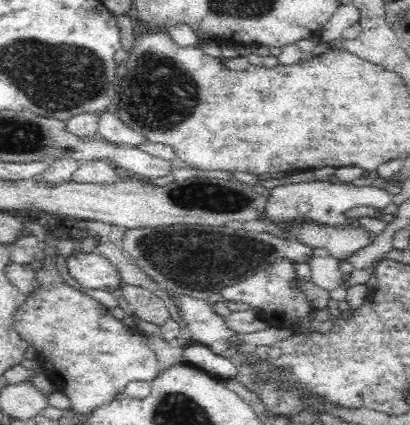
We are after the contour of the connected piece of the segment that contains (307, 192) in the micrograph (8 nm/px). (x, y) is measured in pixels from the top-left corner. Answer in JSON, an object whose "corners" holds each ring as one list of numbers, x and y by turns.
{"corners":[[330,181,288,182,270,189,270,195,264,202,267,216,274,221,297,221,299,217,314,219,316,222,342,223,344,212,356,206,373,206,381,209,392,201,388,191,376,186,355,186,347,183]]}

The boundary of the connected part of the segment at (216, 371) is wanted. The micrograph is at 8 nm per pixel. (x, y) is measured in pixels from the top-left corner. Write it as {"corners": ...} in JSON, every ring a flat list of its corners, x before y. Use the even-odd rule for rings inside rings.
{"corners":[[205,345,183,347,183,364,194,367,220,380,234,380,238,375,232,359,212,353]]}

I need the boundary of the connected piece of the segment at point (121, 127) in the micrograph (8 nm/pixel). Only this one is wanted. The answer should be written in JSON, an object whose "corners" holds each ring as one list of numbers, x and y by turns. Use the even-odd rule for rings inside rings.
{"corners":[[107,110,102,113,97,134,120,145,140,147,148,142,143,132,130,128,118,116,114,116]]}

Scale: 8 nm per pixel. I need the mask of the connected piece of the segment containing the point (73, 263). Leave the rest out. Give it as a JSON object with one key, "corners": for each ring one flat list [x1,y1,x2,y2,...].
{"corners":[[74,251,67,257,67,268,77,282,86,288,106,290,118,295,124,284,117,266,97,251,91,253]]}

